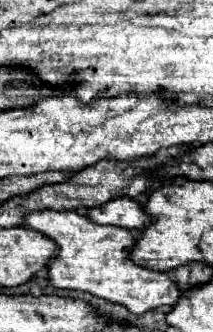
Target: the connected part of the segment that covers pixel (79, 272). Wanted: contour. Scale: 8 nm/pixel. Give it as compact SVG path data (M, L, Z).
M74 210L28 212L26 216L22 216L22 222L32 230L42 232L50 240L54 240L58 246L58 254L46 266L48 282L54 288L88 292L108 302L122 304L134 314L144 314L146 310L152 310L156 306L176 304L180 290L170 280L168 274L146 270L126 260L130 248L134 246L134 234L130 230L118 228L118 226L94 224L86 216Z

